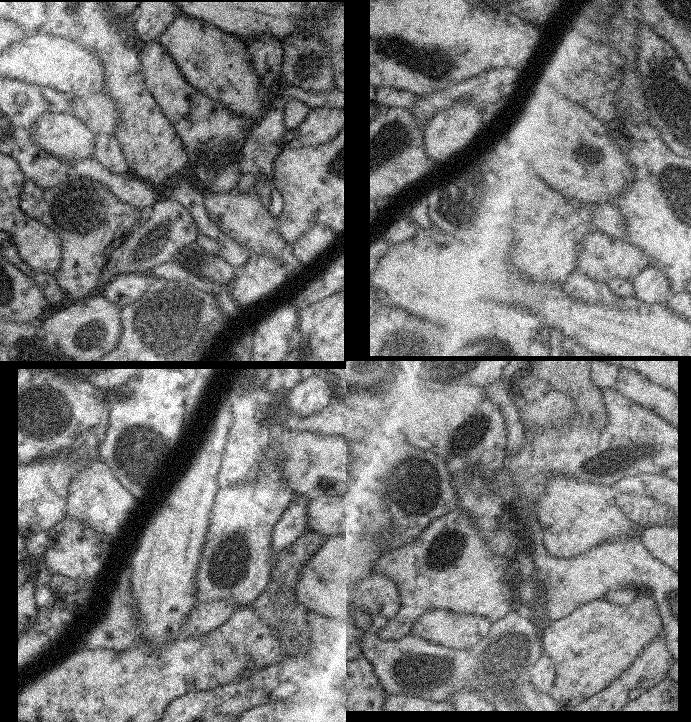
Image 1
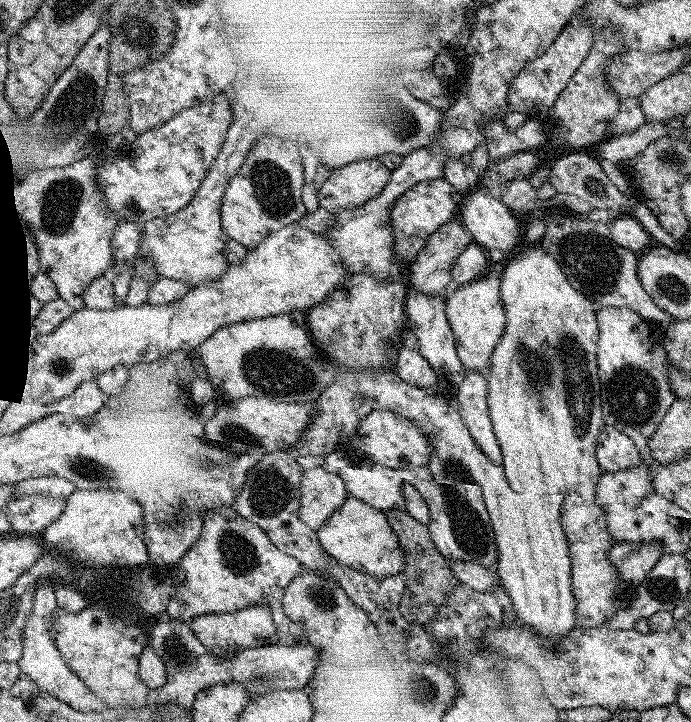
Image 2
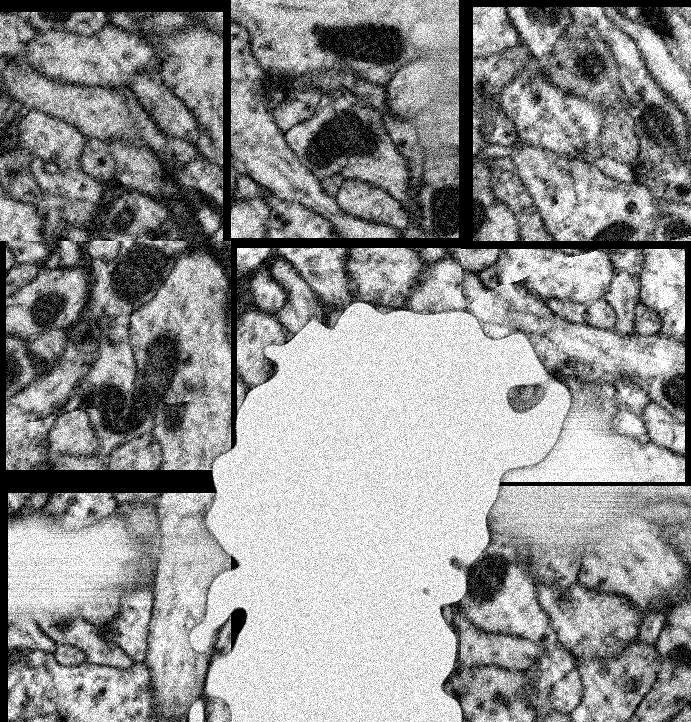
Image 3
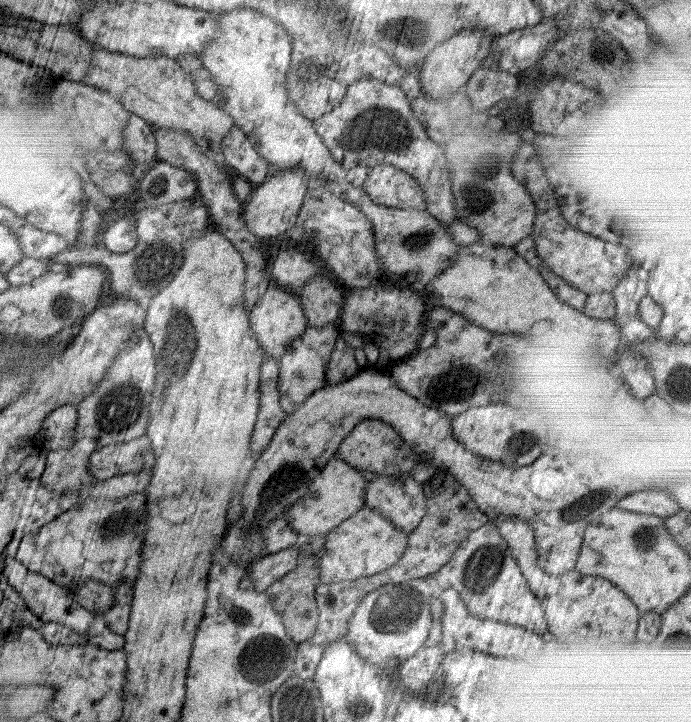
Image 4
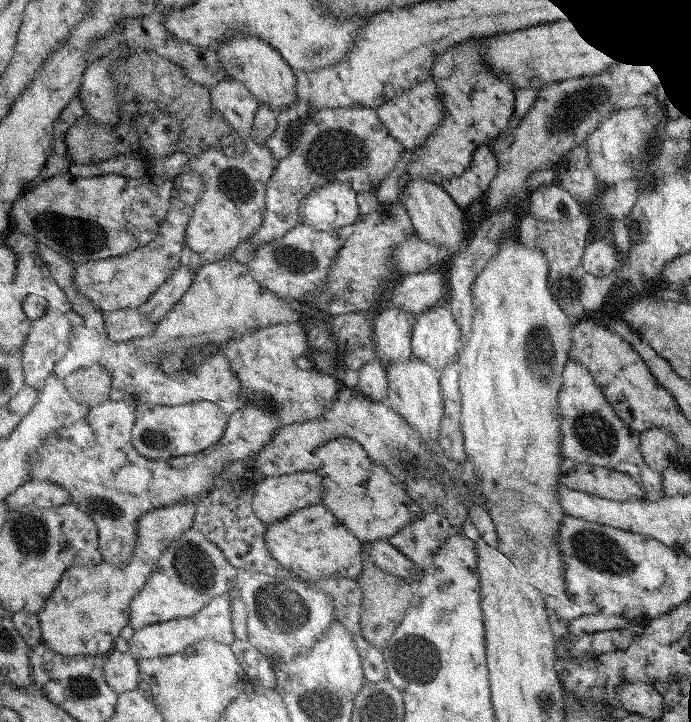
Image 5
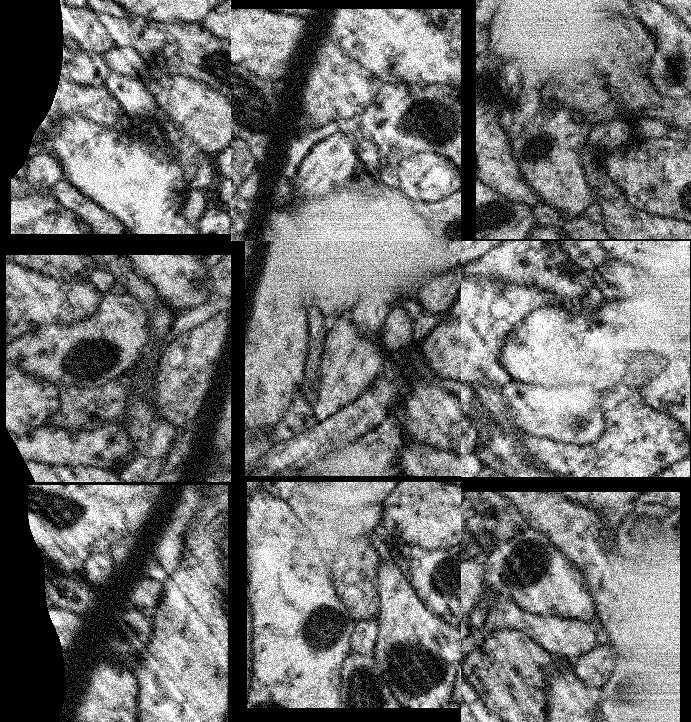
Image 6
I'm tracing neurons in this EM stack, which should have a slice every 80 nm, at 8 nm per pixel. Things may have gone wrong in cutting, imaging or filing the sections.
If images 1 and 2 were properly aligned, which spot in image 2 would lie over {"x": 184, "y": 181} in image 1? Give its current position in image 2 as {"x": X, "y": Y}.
{"x": 559, "y": 137}

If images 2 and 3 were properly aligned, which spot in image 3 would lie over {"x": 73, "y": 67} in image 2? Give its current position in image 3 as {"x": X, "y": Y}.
{"x": 663, "y": 97}

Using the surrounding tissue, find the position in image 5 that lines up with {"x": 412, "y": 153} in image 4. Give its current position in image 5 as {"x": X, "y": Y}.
{"x": 308, "y": 173}

